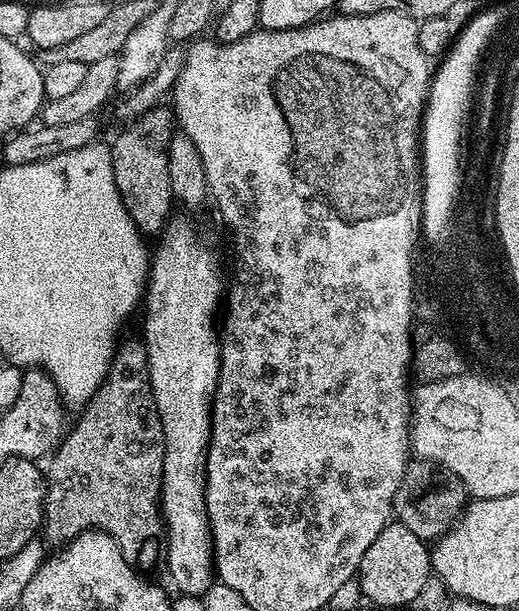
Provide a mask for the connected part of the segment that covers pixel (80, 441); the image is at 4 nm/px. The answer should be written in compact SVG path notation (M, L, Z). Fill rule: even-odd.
M140 339L120 345L113 355L106 376L88 404L80 409L77 425L63 439L47 464L47 491L43 513L43 536L50 545L64 546L80 532L106 532L119 546L127 562L138 569L153 568L163 556L163 517L161 479L165 457L165 435L155 406L149 377L149 355Z

